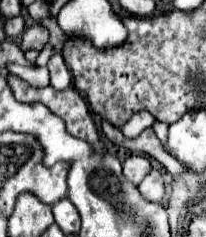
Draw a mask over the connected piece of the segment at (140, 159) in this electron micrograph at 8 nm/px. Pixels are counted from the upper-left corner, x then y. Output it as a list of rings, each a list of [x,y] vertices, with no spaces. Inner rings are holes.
[[[130,155],[128,159],[124,159],[122,165],[124,165],[124,177],[128,181],[132,181],[134,185],[138,185],[152,169],[148,157],[144,157],[144,155]]]

